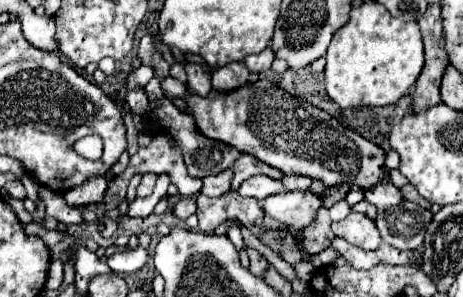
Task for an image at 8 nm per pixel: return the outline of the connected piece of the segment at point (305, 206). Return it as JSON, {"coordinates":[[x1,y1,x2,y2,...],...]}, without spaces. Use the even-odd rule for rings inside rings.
{"coordinates":[[310,190,280,192,262,200,264,214,276,224,292,230,300,230,304,228,304,224,310,224,320,206,322,206,322,200]]}

